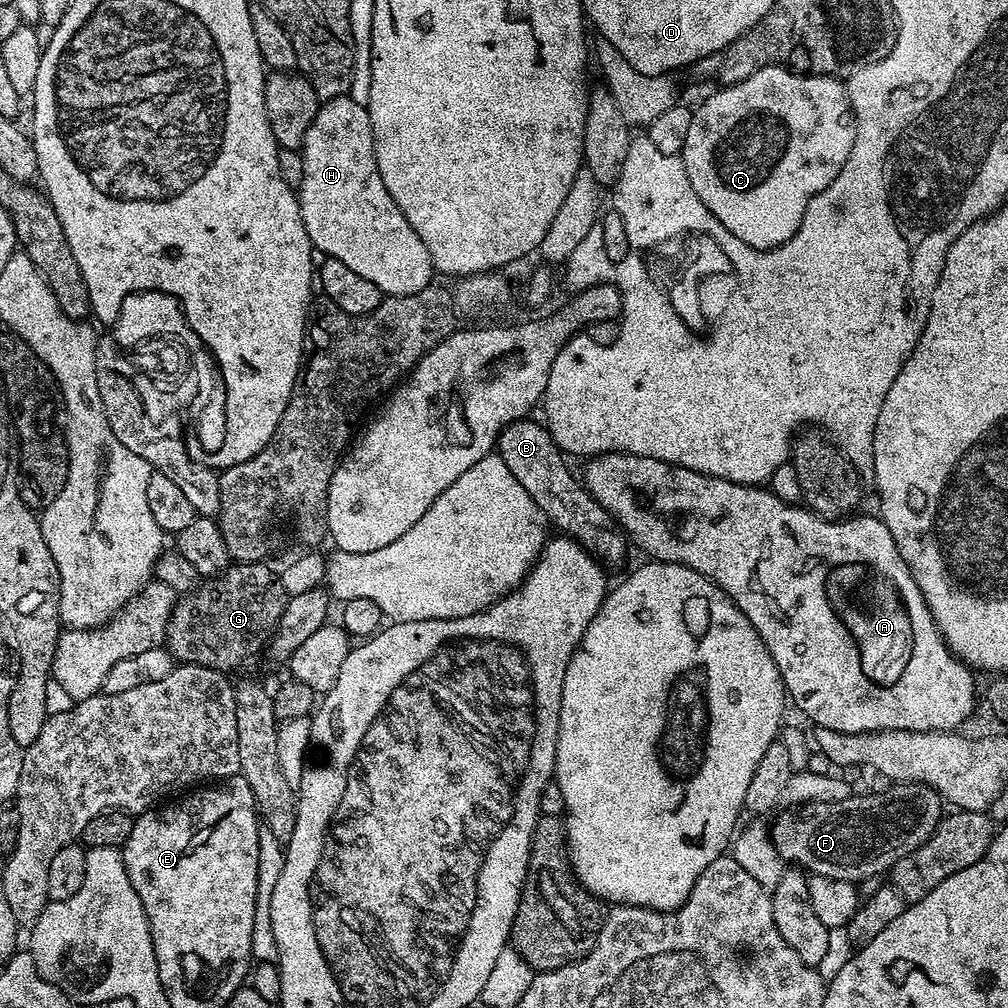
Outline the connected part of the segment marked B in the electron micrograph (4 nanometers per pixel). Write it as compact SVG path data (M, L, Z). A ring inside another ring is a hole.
M532 418L507 424L500 431L498 441L498 455L502 462L510 468L510 473L524 486L530 498L534 499L535 505L542 510L545 521L555 531L578 541L601 563L616 564L626 552L627 541L613 526L614 521L609 513L568 470L560 448L561 445L548 433L547 427L543 423L535 424Z

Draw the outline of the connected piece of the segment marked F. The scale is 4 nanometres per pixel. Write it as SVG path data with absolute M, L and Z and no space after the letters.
M899 782L888 786L885 792L872 792L869 796L853 794L844 801L802 804L795 810L786 810L790 812L784 812L776 821L771 821L772 847L776 848L783 861L792 866L799 865L811 875L861 882L879 872L887 873L899 860L906 858L906 854L925 844L942 819L940 804L942 797L928 785Z

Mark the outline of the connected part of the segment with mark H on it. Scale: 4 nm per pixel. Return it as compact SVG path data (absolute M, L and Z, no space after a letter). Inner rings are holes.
M349 95L323 101L316 111L314 122L310 122L310 130L306 130L304 147L299 149L298 156L300 213L306 234L317 253L324 252L320 254L327 259L350 266L354 274L362 274L362 278L374 282L384 296L409 296L433 283L432 259L426 246L422 246L422 238L414 234L414 226L406 222L402 210L398 210L394 198L390 198L390 190L386 190L382 174L378 174L374 134L367 107L352 101Z

